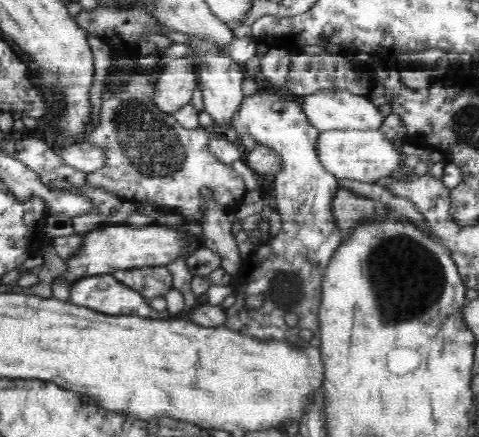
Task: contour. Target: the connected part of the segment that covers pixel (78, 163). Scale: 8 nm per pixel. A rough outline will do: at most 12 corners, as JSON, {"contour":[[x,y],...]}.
{"contour":[[74,142],[60,156],[86,174],[102,169],[107,160],[102,148]]}

